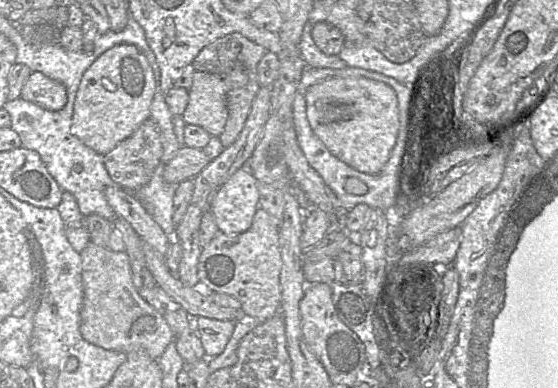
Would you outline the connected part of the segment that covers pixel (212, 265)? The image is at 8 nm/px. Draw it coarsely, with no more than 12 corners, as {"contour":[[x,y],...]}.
{"contour":[[279,228],[250,229],[202,248],[201,287],[263,322],[282,299]]}

